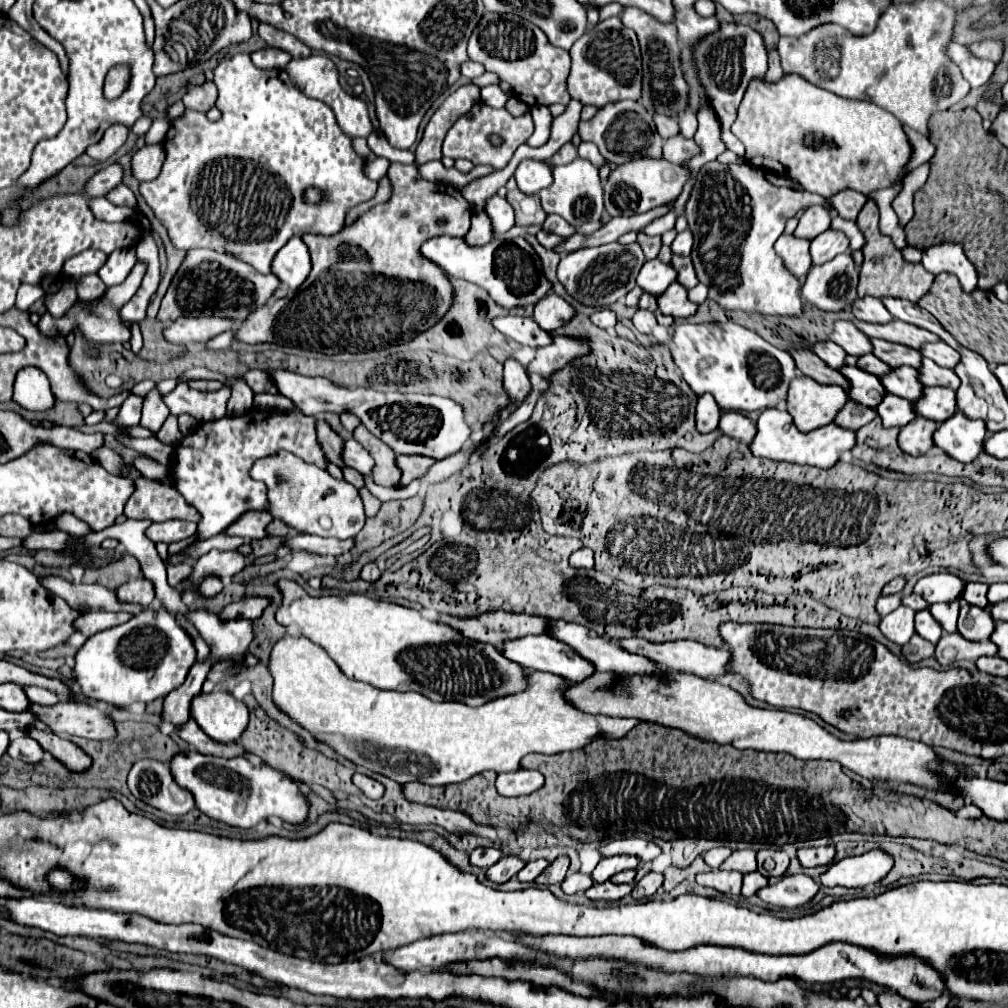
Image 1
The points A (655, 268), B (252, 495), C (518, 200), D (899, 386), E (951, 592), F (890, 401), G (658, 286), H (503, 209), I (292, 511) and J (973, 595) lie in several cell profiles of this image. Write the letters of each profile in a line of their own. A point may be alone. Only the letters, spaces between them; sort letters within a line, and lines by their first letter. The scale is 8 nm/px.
A G
B
C
D
E
F
H
I
J

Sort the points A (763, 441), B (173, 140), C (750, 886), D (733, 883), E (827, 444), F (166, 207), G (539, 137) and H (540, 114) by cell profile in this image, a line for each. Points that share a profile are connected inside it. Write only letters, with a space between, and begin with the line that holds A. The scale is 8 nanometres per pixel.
A E
B F
C
D
G H

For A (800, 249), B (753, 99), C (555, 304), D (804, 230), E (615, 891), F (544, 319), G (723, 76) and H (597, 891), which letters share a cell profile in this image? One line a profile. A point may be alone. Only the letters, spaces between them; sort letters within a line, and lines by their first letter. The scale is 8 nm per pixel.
A
B
C F
D
E H
G

